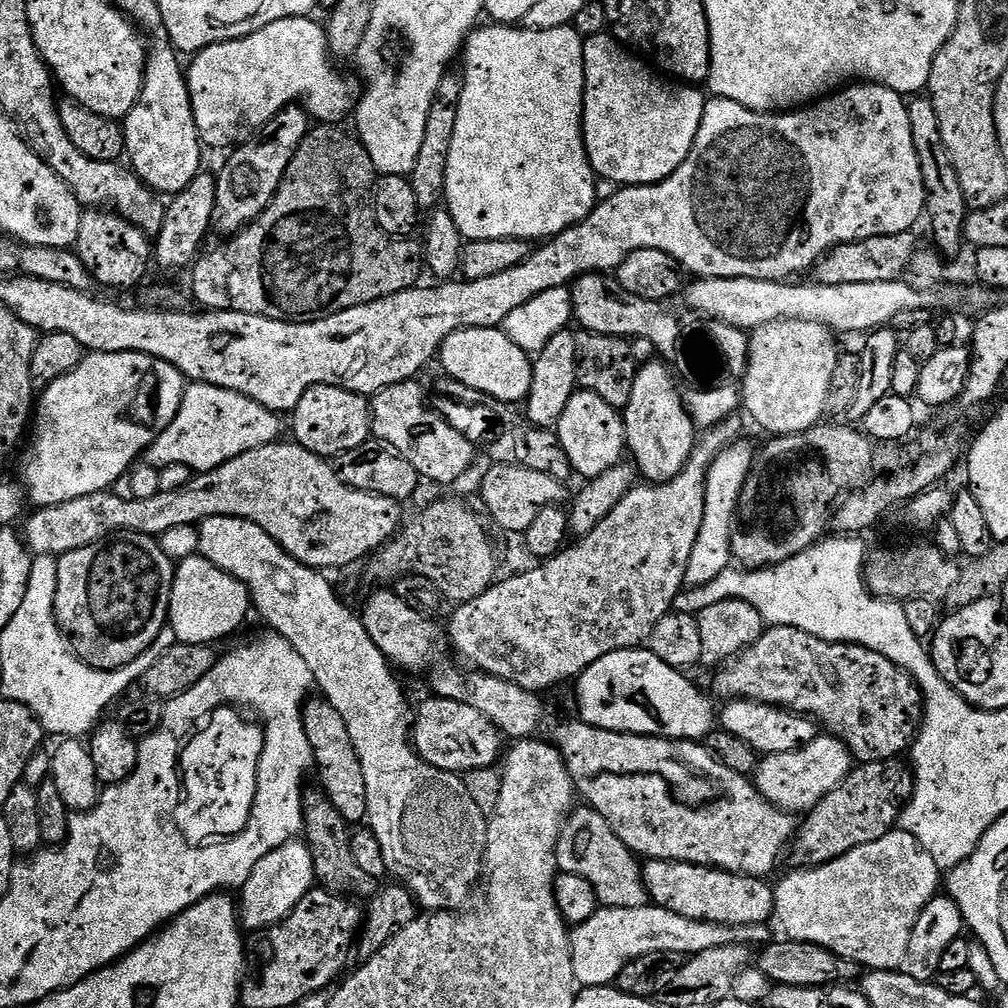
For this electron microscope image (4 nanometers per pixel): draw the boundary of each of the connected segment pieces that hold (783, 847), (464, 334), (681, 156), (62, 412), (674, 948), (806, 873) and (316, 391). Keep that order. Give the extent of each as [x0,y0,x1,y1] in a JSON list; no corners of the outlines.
[[550,722,798,877],[438,328,533,406],[584,32,706,186],[22,352,186,508],[571,906,773,988],[774,830,942,972],[290,384,372,458]]

